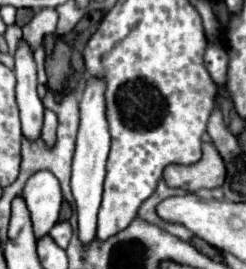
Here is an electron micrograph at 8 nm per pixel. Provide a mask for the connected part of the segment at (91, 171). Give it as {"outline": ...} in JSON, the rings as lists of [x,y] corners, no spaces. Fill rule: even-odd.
{"outline":[[[88,78],[88,86],[80,98],[80,130],[72,164],[72,194],[78,210],[78,238],[84,248],[90,246],[90,242],[96,238],[96,220],[102,202],[102,182],[106,176],[108,150],[110,150],[110,134],[104,114],[104,82],[100,82],[98,78]]]}

